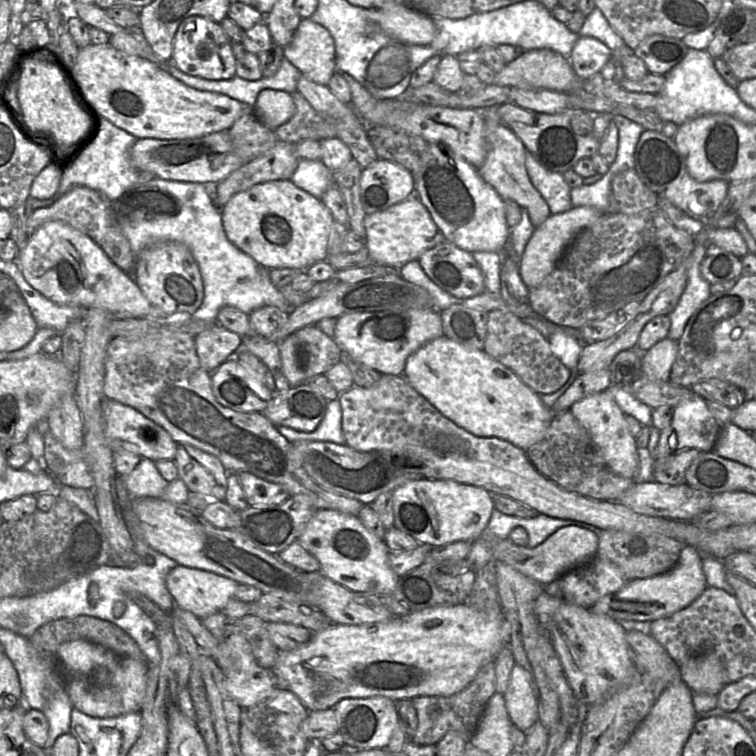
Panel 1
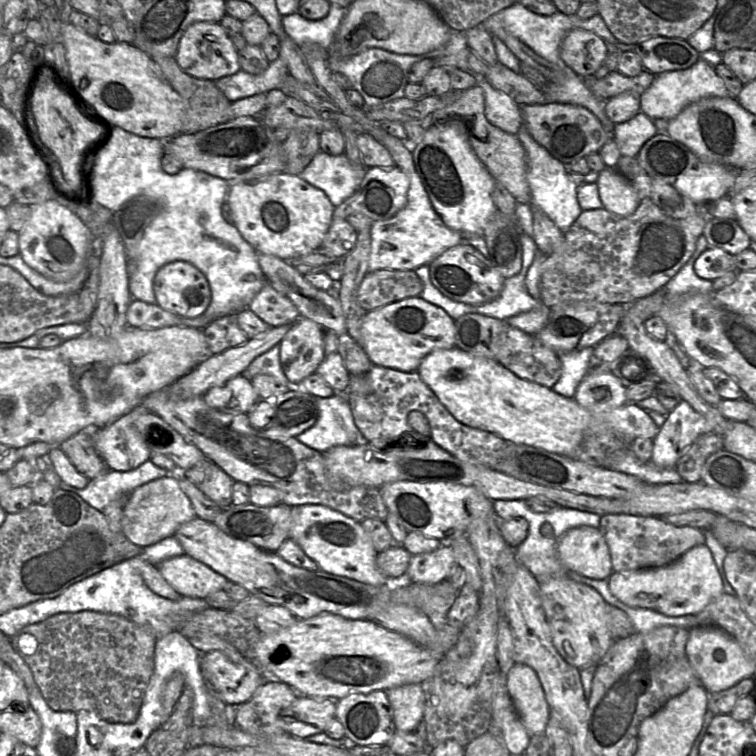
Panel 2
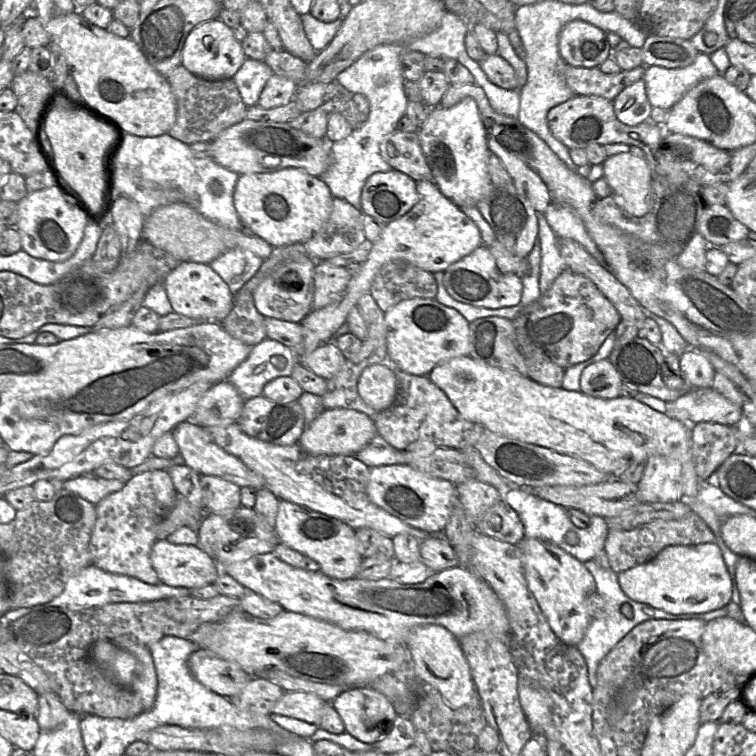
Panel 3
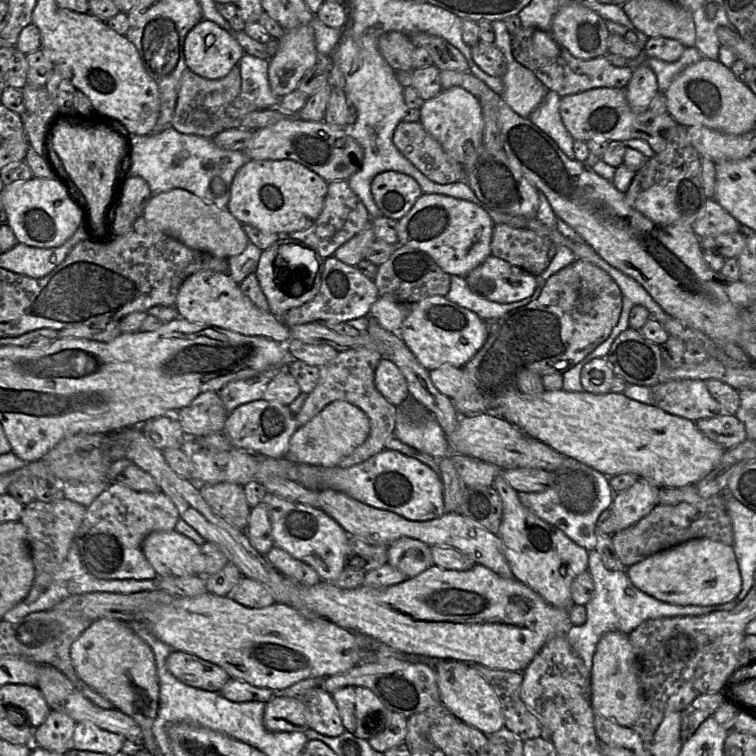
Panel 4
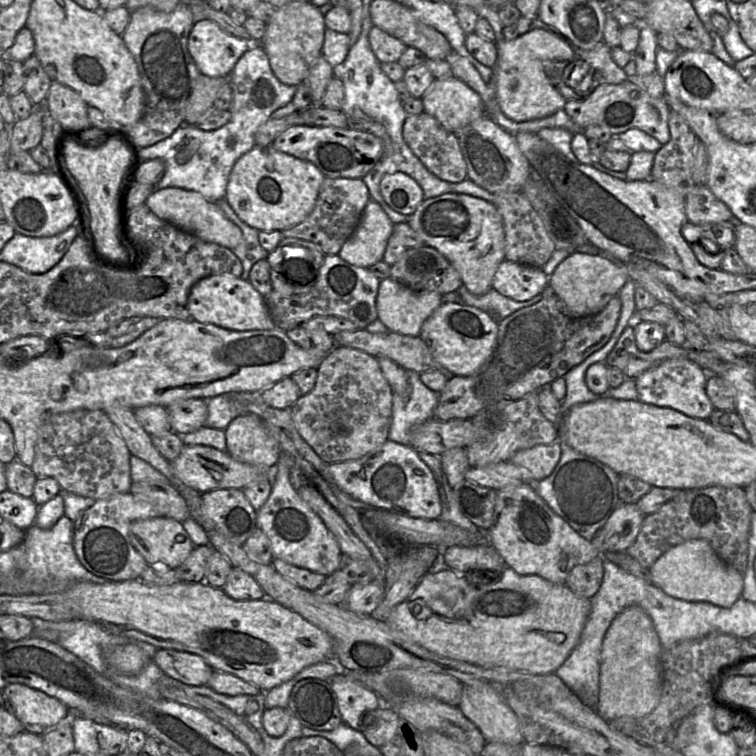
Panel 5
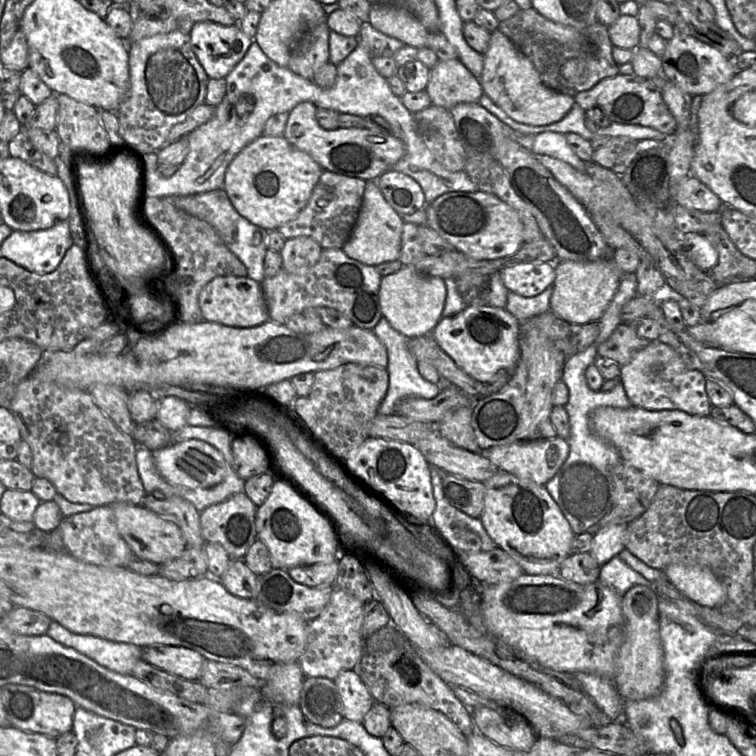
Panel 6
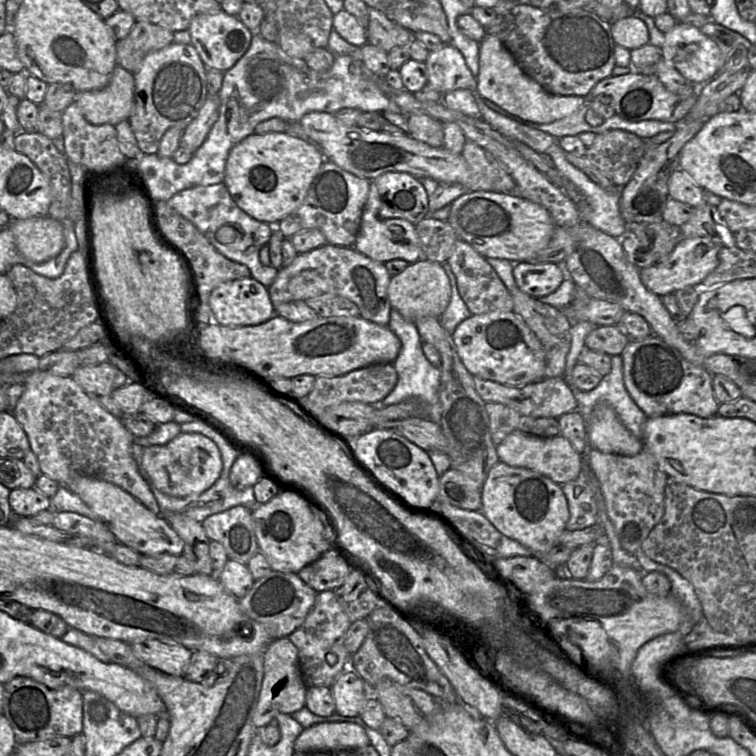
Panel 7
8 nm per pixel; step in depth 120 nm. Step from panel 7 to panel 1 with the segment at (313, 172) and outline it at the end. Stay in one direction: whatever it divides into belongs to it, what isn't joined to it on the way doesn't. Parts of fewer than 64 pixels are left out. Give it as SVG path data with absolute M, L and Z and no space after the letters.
M291 179L260 183L236 193L221 209L222 222L227 238L240 250L268 269L307 269L313 264L326 261L329 240L335 220L321 199L297 187Z

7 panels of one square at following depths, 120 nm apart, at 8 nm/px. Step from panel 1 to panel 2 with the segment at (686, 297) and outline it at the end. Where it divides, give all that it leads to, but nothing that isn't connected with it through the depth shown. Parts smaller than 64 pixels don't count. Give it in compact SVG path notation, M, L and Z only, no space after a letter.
M699 236L695 252L679 272L664 286L667 299L689 292L715 293L713 281L699 277L694 265L699 256L709 247L706 237Z

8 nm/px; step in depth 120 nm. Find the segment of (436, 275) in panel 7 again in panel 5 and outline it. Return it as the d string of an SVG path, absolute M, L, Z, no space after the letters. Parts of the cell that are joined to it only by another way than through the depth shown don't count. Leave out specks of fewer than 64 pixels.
M389 277L380 280L377 319L393 333L419 336L423 323L443 303L443 295L413 291Z

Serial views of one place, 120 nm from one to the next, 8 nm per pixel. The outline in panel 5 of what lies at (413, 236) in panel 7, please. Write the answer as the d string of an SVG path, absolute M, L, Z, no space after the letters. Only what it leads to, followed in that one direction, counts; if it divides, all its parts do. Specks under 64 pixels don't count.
M369 199L358 226L343 244L338 255L350 264L369 268L383 260L393 228L394 223L382 207Z

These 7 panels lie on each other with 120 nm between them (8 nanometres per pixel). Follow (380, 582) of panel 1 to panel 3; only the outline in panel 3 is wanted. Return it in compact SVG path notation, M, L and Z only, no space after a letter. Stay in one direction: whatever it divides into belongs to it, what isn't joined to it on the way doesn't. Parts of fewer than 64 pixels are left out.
M280 500L275 530L279 541L315 560L326 576L339 580L356 577L363 558L355 530L343 521L304 505Z

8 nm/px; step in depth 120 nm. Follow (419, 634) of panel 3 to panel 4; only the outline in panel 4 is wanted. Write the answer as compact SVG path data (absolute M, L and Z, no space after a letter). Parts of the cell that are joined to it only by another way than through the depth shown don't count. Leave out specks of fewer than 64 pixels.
M440 660L435 666L433 666L437 675L441 703L456 718L489 736L505 727L501 703L490 684L471 665L478 664L464 663L457 660Z

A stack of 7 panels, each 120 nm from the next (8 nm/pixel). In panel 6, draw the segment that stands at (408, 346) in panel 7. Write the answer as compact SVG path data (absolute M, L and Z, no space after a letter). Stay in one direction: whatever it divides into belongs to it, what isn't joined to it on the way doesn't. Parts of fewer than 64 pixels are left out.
M384 316L372 331L386 347L388 355L388 366L386 369L389 374L389 388L385 398L378 408L380 414L394 414L398 402L405 397L432 399L444 389L446 382L445 379L441 379L438 384L434 384L421 376L418 370L418 361L408 347L410 338L395 330Z

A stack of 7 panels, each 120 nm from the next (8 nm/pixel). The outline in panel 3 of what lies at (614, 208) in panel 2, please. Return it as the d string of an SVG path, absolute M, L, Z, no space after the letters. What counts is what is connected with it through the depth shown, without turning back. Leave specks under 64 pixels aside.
M626 152L607 157L603 167L603 178L613 195L622 199L626 213L634 217L645 216L652 208L652 172L647 161Z

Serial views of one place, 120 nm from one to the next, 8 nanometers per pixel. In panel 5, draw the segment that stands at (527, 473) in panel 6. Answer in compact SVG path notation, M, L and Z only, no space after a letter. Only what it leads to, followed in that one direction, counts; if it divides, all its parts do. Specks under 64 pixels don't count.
M559 440L547 444L537 445L529 449L516 452L509 460L515 465L527 468L535 482L548 477L556 467L561 457L561 443Z

